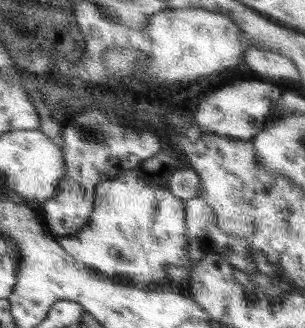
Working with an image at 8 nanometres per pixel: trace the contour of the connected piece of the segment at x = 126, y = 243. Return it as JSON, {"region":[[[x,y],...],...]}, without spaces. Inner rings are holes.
{"region":[[[132,170],[121,171],[111,181],[99,183],[94,196],[94,210],[88,224],[76,234],[55,237],[69,257],[81,261],[85,267],[95,269],[115,283],[140,288],[168,285],[170,280],[165,273],[165,266],[169,264],[193,267],[191,259],[187,257],[184,200],[175,198],[167,189],[159,188],[151,181],[139,178]]]}

